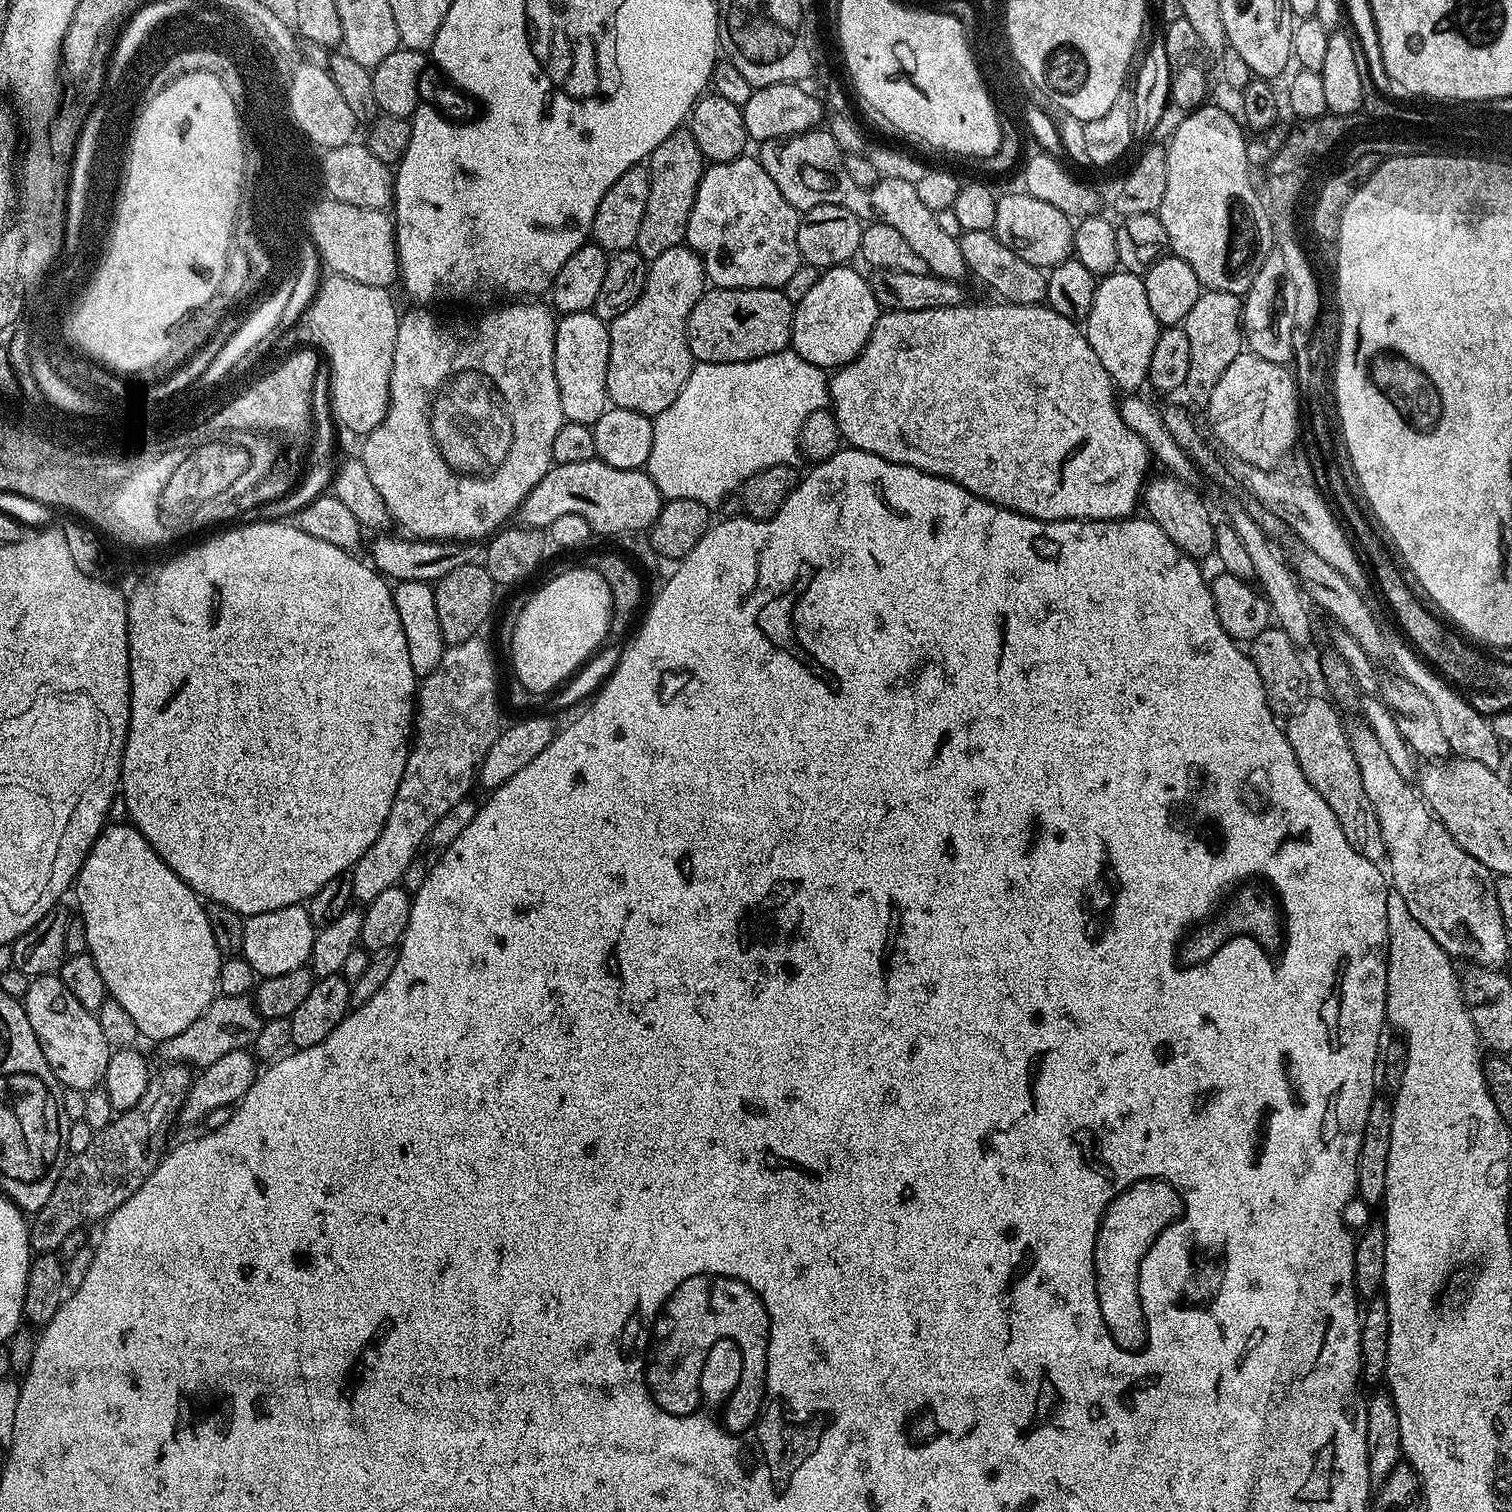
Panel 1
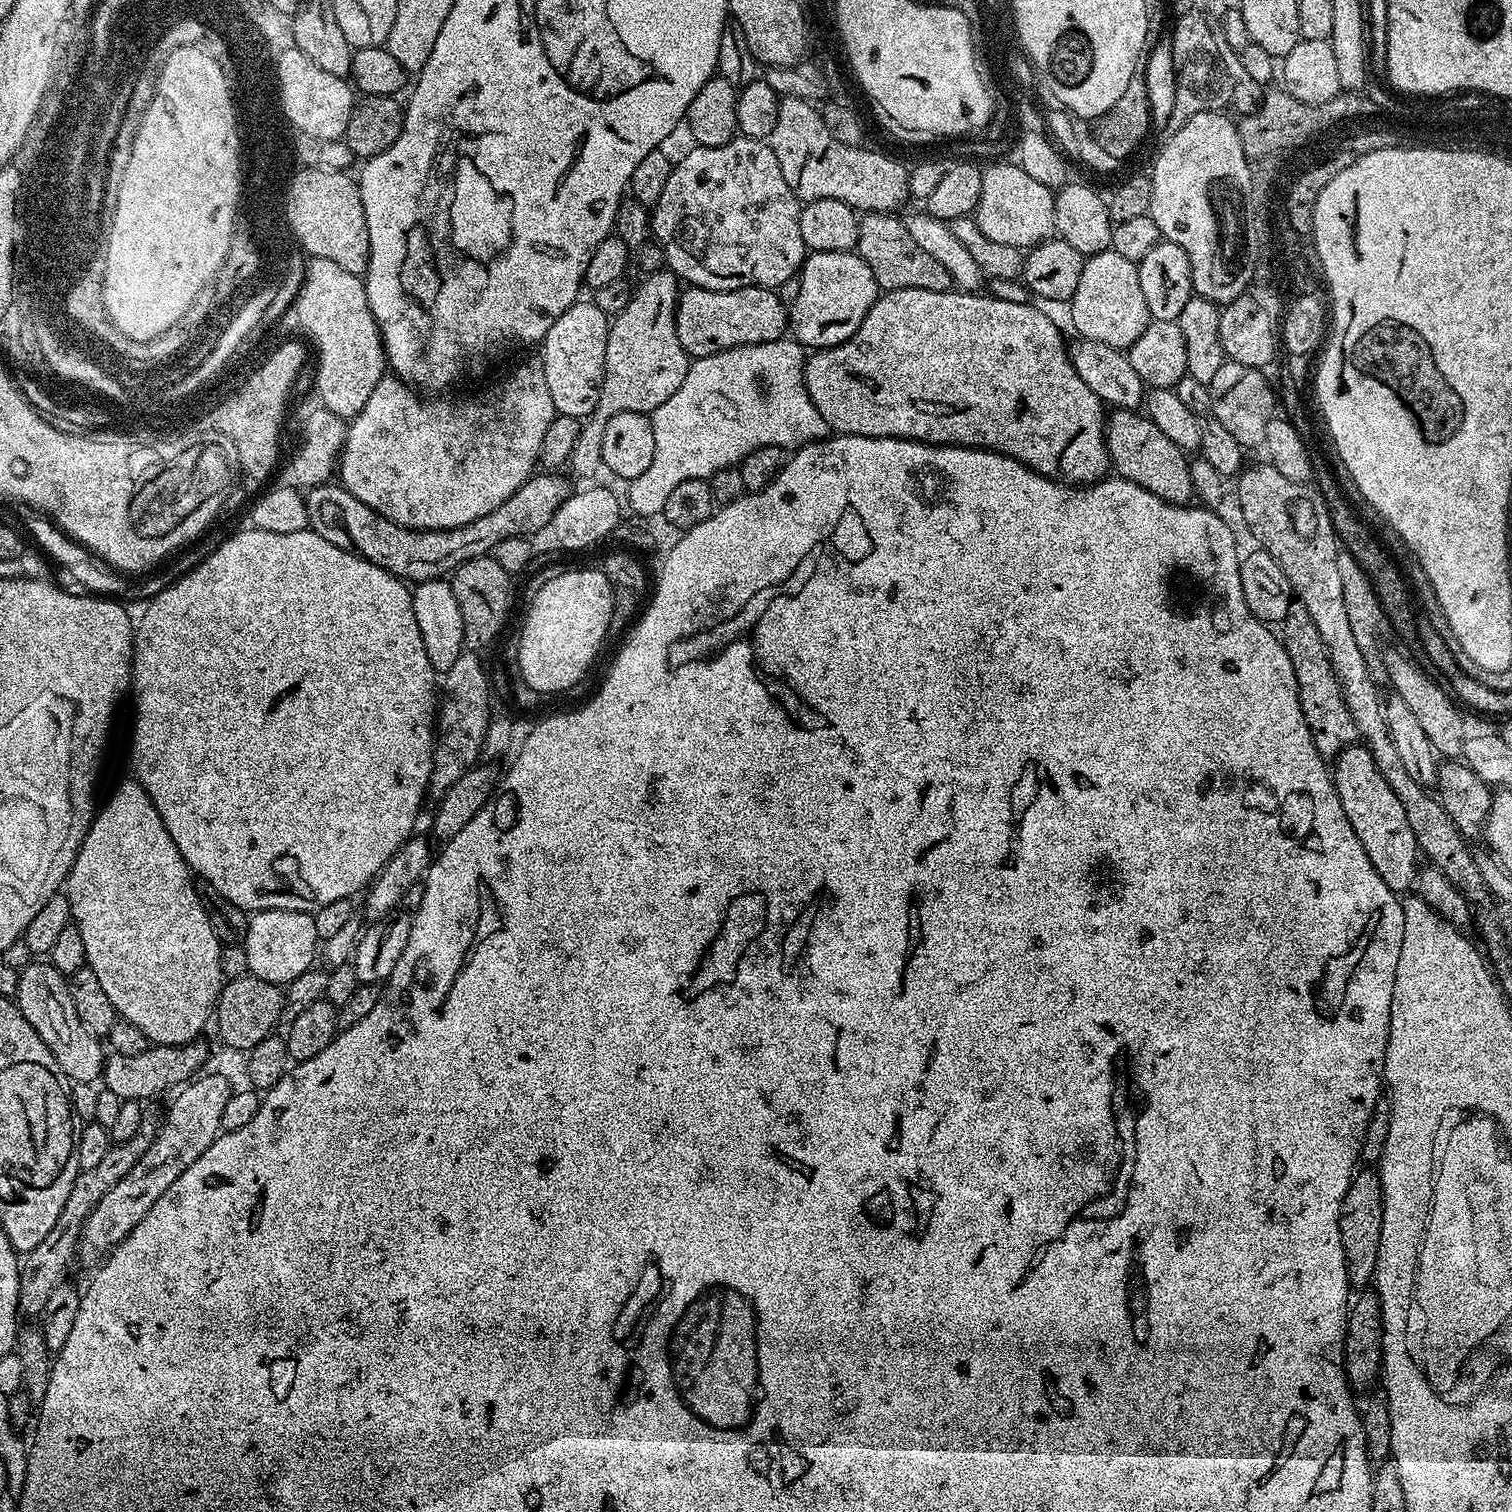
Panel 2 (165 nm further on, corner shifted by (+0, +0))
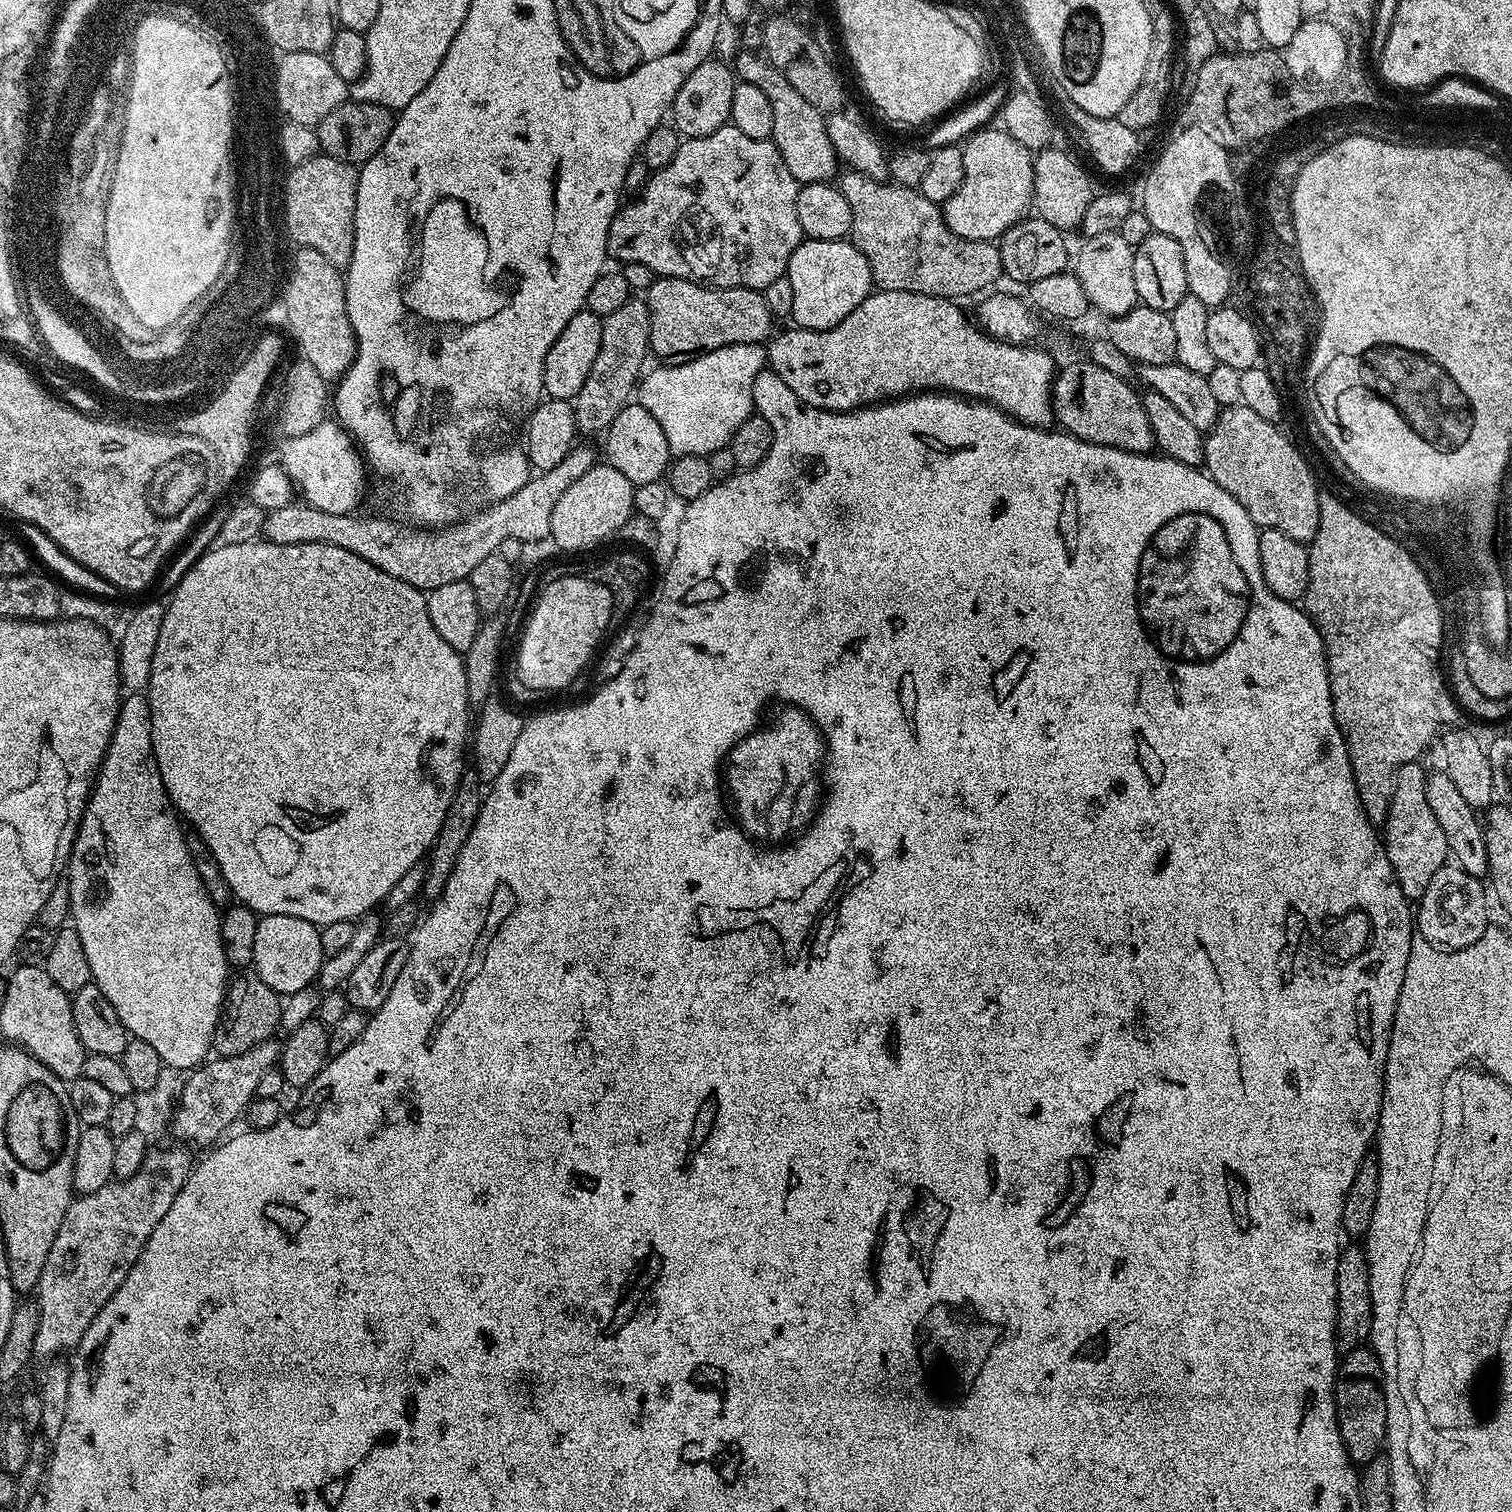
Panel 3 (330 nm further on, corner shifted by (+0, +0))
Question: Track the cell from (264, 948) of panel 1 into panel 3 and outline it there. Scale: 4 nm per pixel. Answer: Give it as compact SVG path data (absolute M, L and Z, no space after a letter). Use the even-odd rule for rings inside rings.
M290 914L259 917L258 931L254 933L254 958L251 967L256 975L262 978L262 982L266 982L266 986L273 988L280 996L289 996L309 987L319 977L325 959L320 941L320 928L317 925L306 922L302 918L290 918Z

